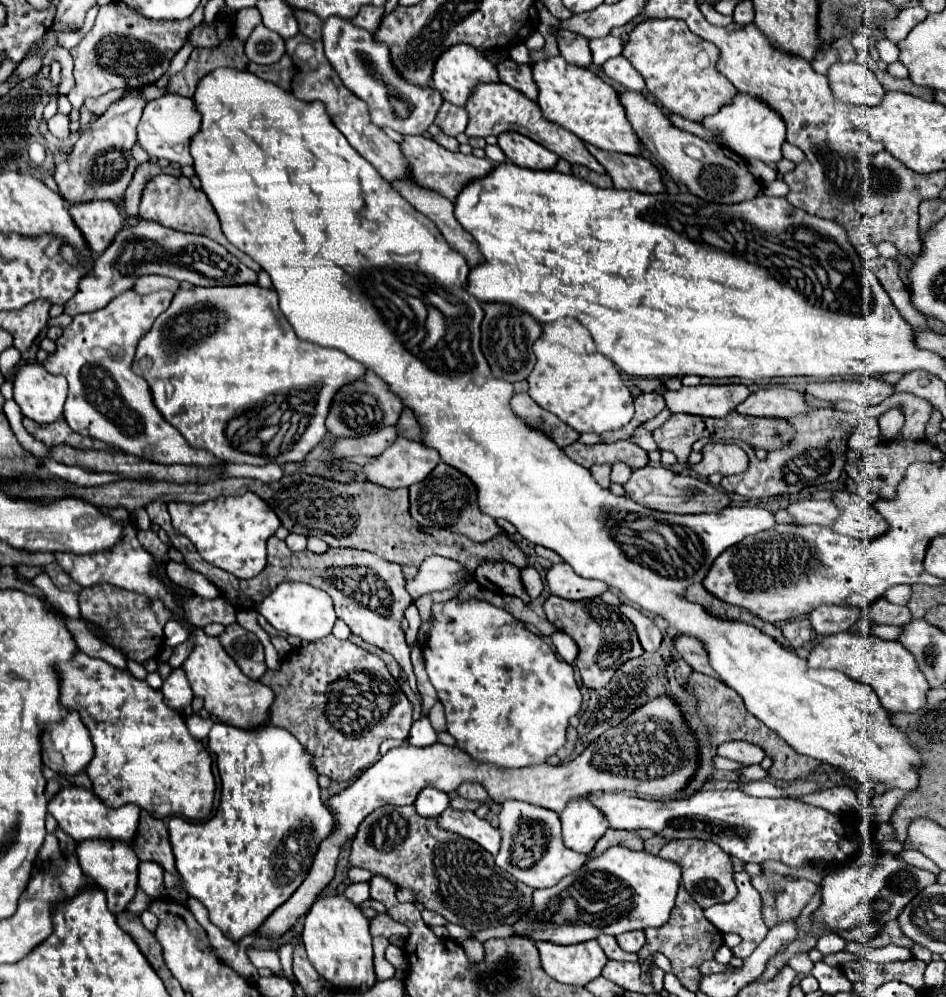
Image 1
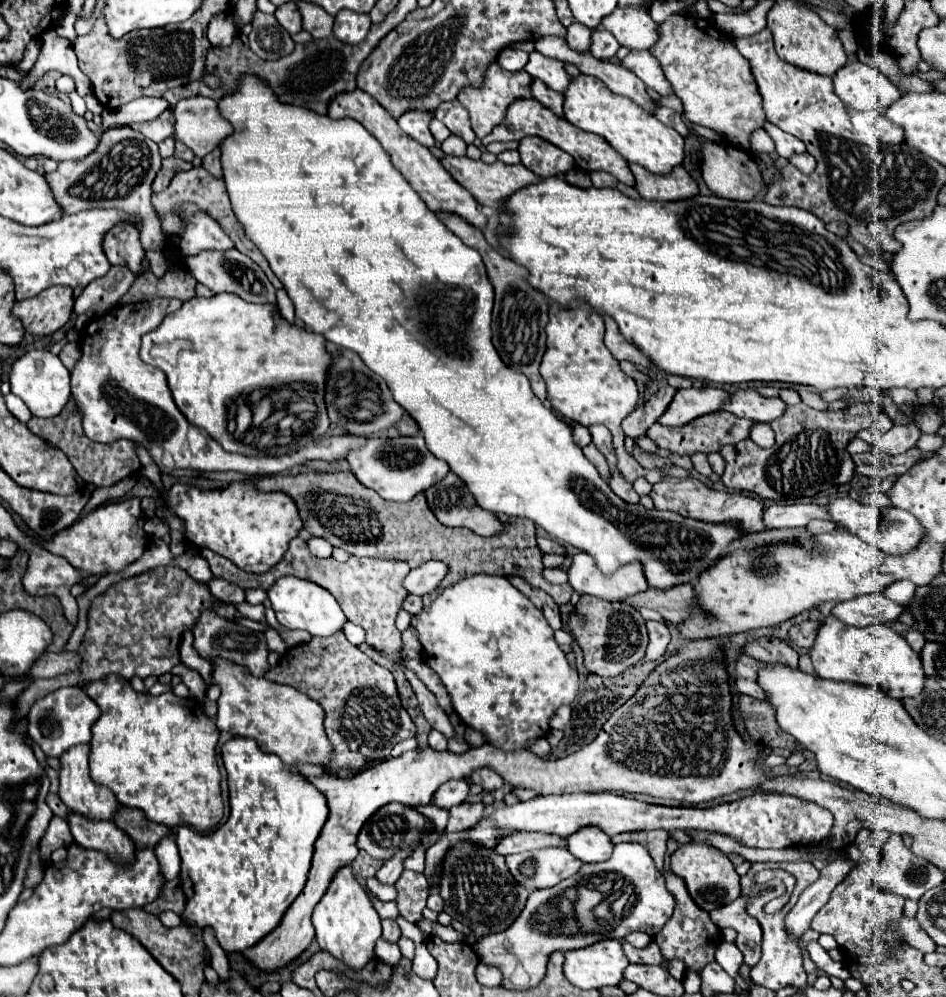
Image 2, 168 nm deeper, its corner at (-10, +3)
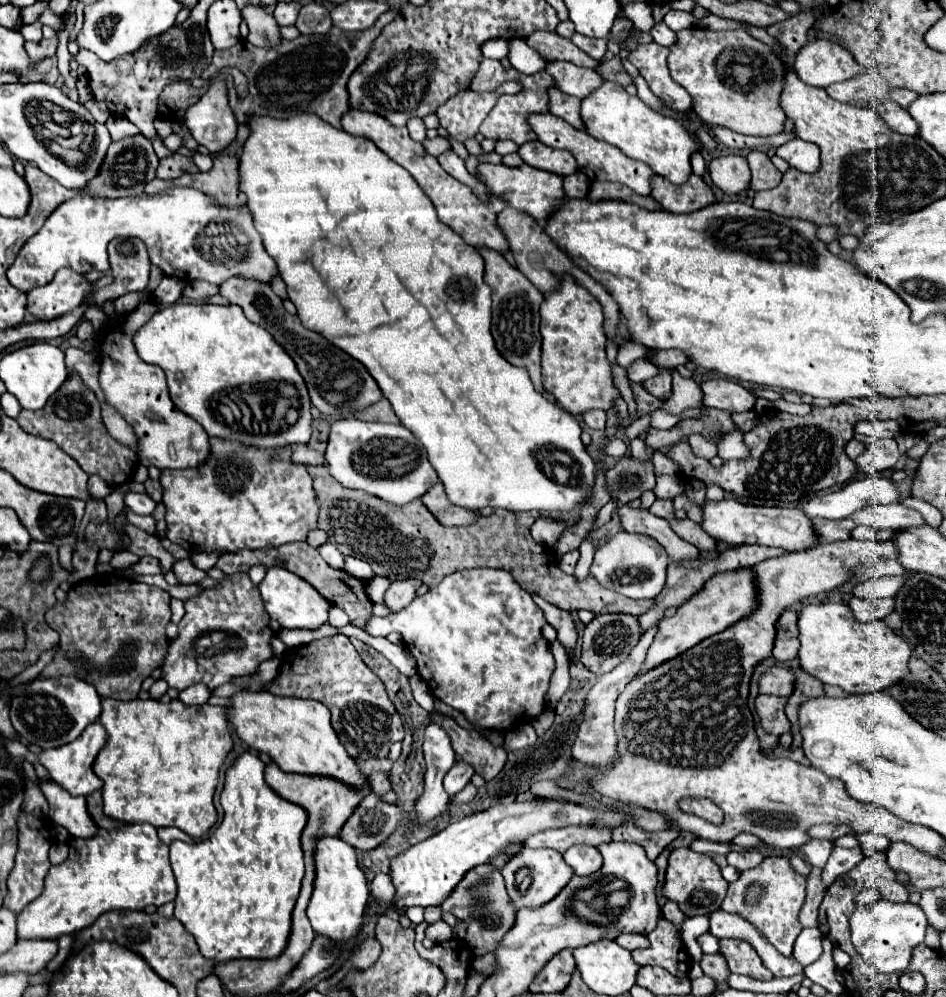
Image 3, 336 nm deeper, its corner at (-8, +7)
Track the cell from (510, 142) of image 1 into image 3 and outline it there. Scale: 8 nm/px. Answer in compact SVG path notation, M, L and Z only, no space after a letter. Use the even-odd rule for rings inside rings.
M540 141L524 143L518 153L520 153L520 157L524 159L526 165L542 169L542 171L550 171L550 173L556 173L556 175L562 175L562 177L578 171L576 161L572 159L570 151L552 149L552 147L546 147L544 143L540 143Z

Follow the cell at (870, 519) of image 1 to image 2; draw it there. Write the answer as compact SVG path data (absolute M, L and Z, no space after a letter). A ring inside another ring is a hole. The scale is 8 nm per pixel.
M886 507L878 525L876 545L890 555L912 551L922 541L922 525L908 511Z

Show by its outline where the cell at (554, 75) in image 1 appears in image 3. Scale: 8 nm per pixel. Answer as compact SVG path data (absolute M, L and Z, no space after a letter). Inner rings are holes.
M606 81L582 101L582 119L592 137L618 147L630 159L644 161L656 175L676 185L682 185L692 175L690 157L702 149L698 139L676 119L650 109L642 99L628 95L624 87L614 81Z

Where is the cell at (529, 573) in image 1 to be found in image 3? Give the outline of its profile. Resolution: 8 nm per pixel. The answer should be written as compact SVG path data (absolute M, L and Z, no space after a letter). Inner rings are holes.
M578 549L576 551L568 551L566 555L562 555L560 557L560 569L564 571L564 573L574 573L574 567L576 567L576 563L578 563L578 559L580 559L580 553L578 553Z

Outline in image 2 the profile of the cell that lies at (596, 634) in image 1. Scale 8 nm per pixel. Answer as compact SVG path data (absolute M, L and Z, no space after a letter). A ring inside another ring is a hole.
M584 595L568 615L568 627L584 651L586 669L600 677L618 677L646 655L646 623L642 615L624 601L602 601L592 595Z

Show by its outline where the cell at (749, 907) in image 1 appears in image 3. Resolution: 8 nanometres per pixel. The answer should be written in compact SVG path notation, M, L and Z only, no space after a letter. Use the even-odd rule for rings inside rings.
M720 939L720 953L724 955L732 973L742 973L754 979L774 979L750 943L738 939Z

